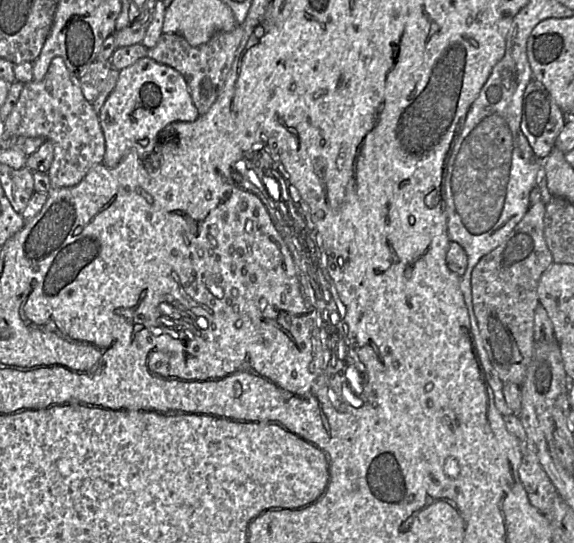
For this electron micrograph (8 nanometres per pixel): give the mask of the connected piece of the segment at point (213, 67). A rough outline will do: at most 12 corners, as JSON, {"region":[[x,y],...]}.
{"region":[[239,25],[193,47],[163,33],[146,57],[178,71],[199,115],[223,89]]}

